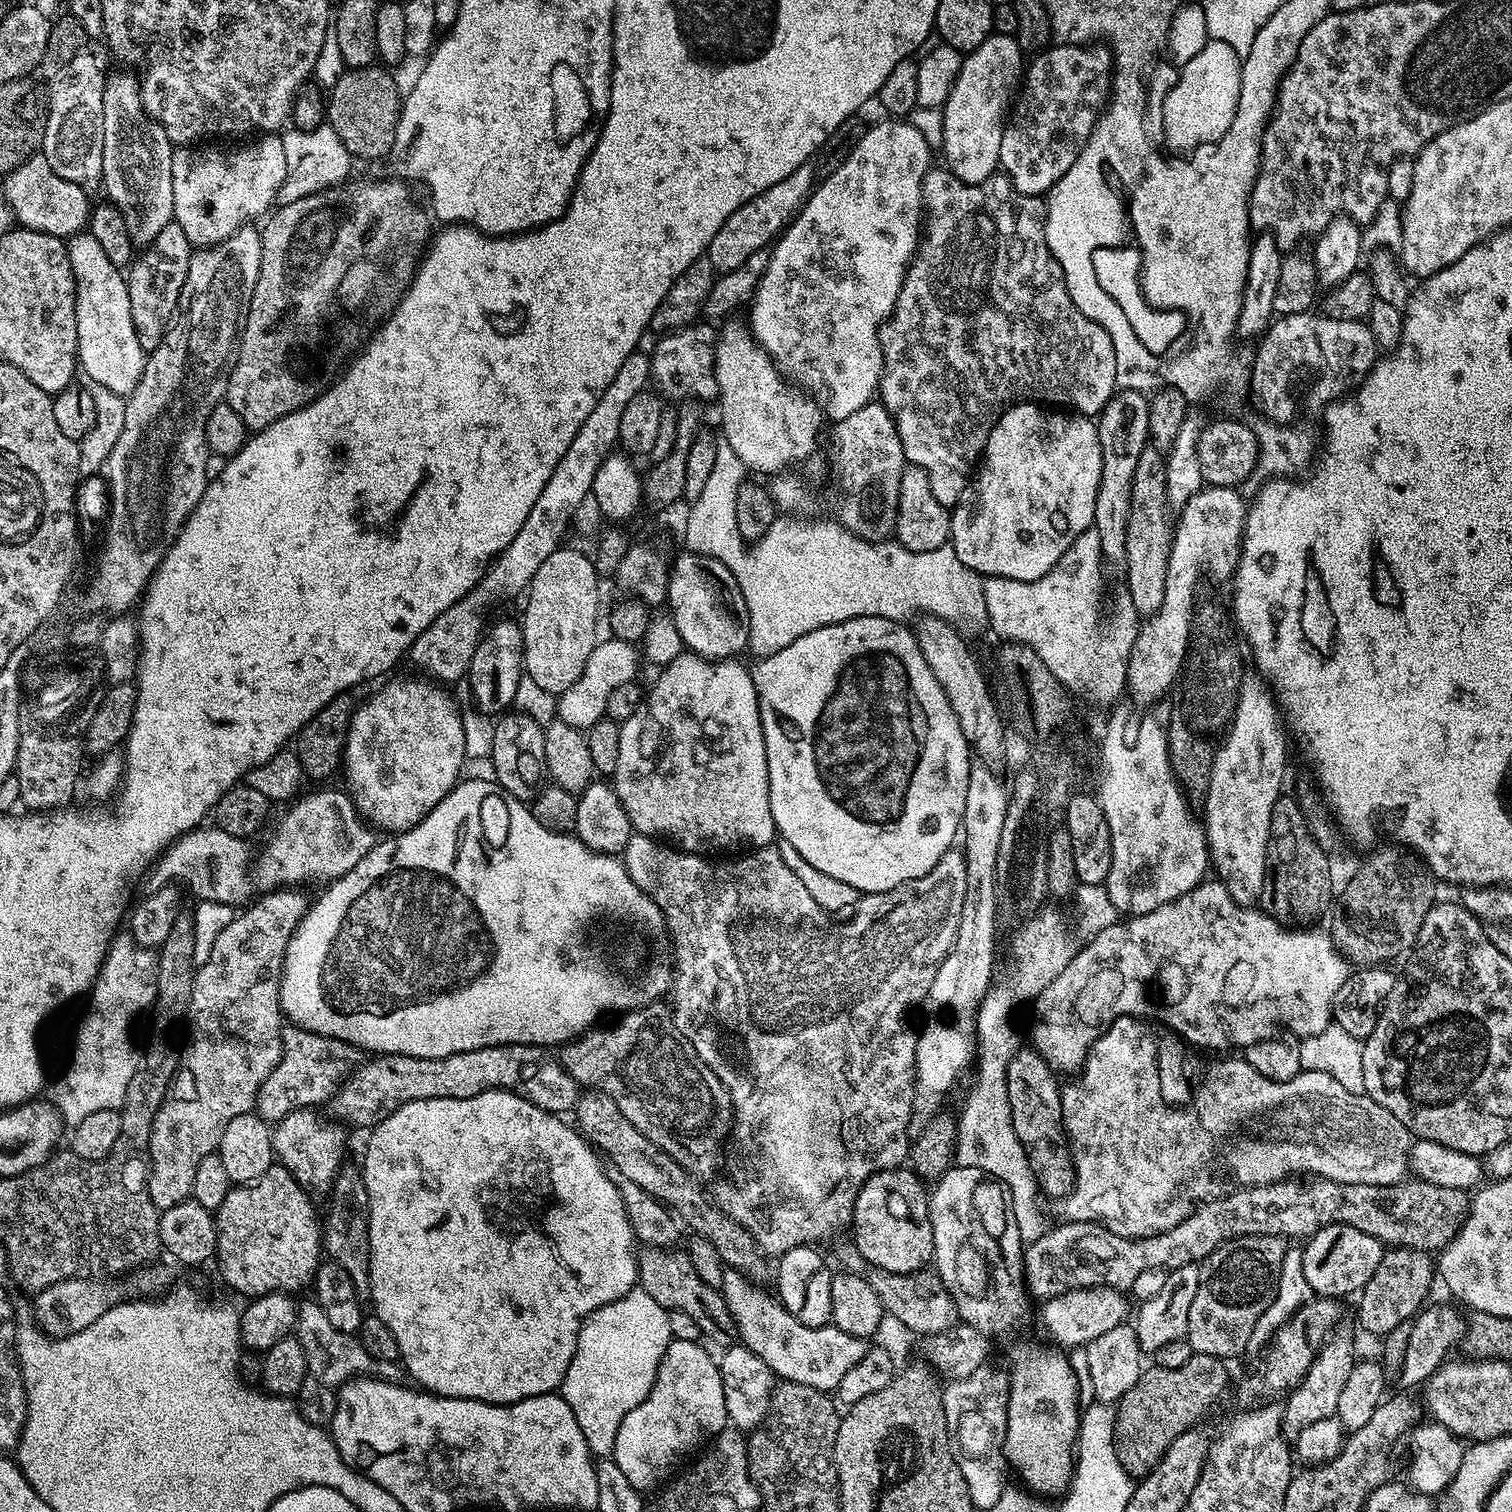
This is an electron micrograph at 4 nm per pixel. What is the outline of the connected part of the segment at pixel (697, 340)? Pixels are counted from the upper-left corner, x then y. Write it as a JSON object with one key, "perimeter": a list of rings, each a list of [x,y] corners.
{"perimeter":[[[697,322],[680,328],[676,332],[661,335],[656,349],[650,352],[651,383],[665,397],[680,396],[689,401],[715,401],[720,395],[716,381],[716,338],[717,329],[708,322]]]}

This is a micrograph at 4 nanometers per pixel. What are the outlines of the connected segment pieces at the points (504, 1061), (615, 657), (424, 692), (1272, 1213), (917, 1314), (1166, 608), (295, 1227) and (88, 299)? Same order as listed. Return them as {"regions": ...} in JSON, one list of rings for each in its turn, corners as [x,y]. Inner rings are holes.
{"regions":[[[[499,1044],[450,1054],[446,1058],[382,1054],[357,1068],[333,1097],[330,1106],[334,1108],[333,1115],[347,1125],[370,1128],[394,1110],[415,1100],[465,1100],[483,1092],[511,1090],[547,1112],[571,1113],[580,1101],[581,1085],[564,1069],[559,1059],[548,1052],[551,1051],[539,1044]]],[[[615,638],[601,639],[586,661],[585,669],[572,686],[558,696],[558,718],[570,726],[589,730],[604,718],[610,694],[624,682],[635,681],[642,668],[642,652],[637,645]]],[[[428,678],[422,679],[392,680],[385,688],[378,689],[365,704],[361,703],[352,715],[344,747],[342,776],[348,779],[347,791],[356,801],[361,817],[377,829],[385,828],[388,834],[415,828],[456,787],[464,768],[468,740],[464,737],[464,720],[456,709],[456,700],[447,692],[447,687]]],[[[1312,1178],[1309,1184],[1299,1184],[1299,1179],[1280,1180],[1277,1184],[1247,1185],[1235,1189],[1234,1193],[1204,1201],[1195,1211],[1172,1230],[1158,1235],[1144,1236],[1142,1239],[1122,1238],[1109,1228],[1088,1220],[1065,1221],[1055,1225],[1057,1232],[1080,1232],[1080,1288],[1110,1287],[1120,1291],[1129,1291],[1134,1280],[1145,1270],[1171,1270],[1188,1264],[1201,1263],[1214,1249],[1226,1241],[1240,1236],[1282,1236],[1307,1238],[1326,1226],[1345,1224],[1362,1230],[1378,1238],[1385,1246],[1417,1248],[1429,1254],[1442,1250],[1458,1234],[1468,1216],[1470,1196],[1462,1189],[1432,1185],[1417,1178],[1405,1178],[1399,1184],[1392,1185],[1351,1185],[1349,1182]]],[[[855,1242],[838,1245],[836,1256],[840,1259],[840,1264],[844,1267],[845,1273],[863,1275],[874,1290],[874,1294],[878,1294],[878,1302],[882,1302],[885,1310],[891,1309],[892,1303],[896,1300],[895,1314],[903,1325],[910,1326],[910,1329],[916,1332],[917,1337],[931,1336],[934,1332],[945,1332],[956,1327],[958,1323],[956,1303],[950,1294],[950,1290],[946,1290],[942,1278],[936,1271],[920,1268],[917,1272],[907,1272],[899,1276],[890,1270],[873,1268],[868,1265],[866,1258],[862,1258]],[[896,1284],[904,1284],[904,1288],[900,1288],[896,1292]]],[[[1206,486],[1190,498],[1186,506],[1179,511],[1173,533],[1170,562],[1167,563],[1164,600],[1153,615],[1140,625],[1135,644],[1128,658],[1126,688],[1129,695],[1140,704],[1150,704],[1162,697],[1175,682],[1186,658],[1188,642],[1192,639],[1195,621],[1195,609],[1198,602],[1196,592],[1202,578],[1202,572],[1211,572],[1218,578],[1231,579],[1235,575],[1237,562],[1240,561],[1241,542],[1244,537],[1245,518],[1248,504],[1237,489]]],[[[283,1166],[270,1167],[259,1180],[233,1187],[232,1192],[226,1194],[226,1202],[222,1202],[222,1206],[214,1213],[218,1230],[215,1259],[220,1264],[230,1266],[230,1252],[234,1260],[234,1248],[230,1250],[228,1240],[234,1240],[234,1234],[238,1234],[238,1284],[231,1288],[233,1293],[244,1295],[244,1298],[265,1296],[271,1292],[296,1294],[299,1288],[307,1284],[309,1287],[315,1281],[317,1268],[322,1263],[322,1220],[316,1217],[316,1208],[312,1204],[315,1204],[313,1197]],[[234,1202],[238,1210],[230,1208]]],[[[83,232],[67,241],[68,257],[71,269],[74,270],[76,284],[75,322],[78,324],[77,359],[81,371],[86,372],[88,380],[94,380],[106,386],[112,393],[128,397],[137,388],[138,382],[144,376],[147,353],[142,350],[137,334],[134,333],[133,318],[130,313],[130,296],[127,279],[123,271],[103,253],[102,246],[89,232]]]]}

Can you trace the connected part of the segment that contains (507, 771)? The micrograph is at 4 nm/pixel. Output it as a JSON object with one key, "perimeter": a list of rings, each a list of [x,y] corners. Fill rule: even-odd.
{"perimeter":[[[517,710],[511,714],[501,715],[497,720],[500,721],[492,732],[492,764],[496,767],[495,783],[503,786],[512,798],[531,802],[544,791],[546,781],[549,779],[545,727],[534,718]]]}

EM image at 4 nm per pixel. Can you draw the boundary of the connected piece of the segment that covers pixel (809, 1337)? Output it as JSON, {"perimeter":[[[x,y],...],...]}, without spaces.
{"perimeter":[[[725,1271],[722,1291],[726,1306],[736,1322],[736,1329],[742,1344],[756,1354],[758,1358],[762,1358],[763,1362],[766,1362],[770,1370],[781,1381],[798,1382],[802,1386],[814,1386],[819,1392],[831,1393],[838,1386],[838,1382],[842,1382],[846,1370],[850,1370],[850,1366],[862,1362],[862,1358],[868,1353],[869,1345],[861,1337],[846,1334],[841,1328],[835,1326],[811,1328],[802,1322],[798,1322],[798,1318],[794,1318],[794,1314],[787,1312],[784,1305],[771,1291],[768,1293],[764,1286],[749,1280],[741,1272]]]}

